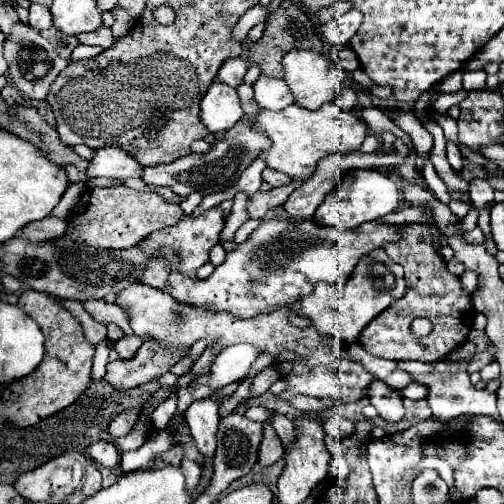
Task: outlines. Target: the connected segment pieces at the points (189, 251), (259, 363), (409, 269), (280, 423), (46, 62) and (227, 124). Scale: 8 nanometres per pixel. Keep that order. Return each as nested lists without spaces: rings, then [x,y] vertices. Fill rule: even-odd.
[[[214,207],[210,211],[204,211],[202,215],[198,217],[182,217],[182,221],[178,221],[176,225],[172,227],[166,227],[166,229],[160,229],[152,235],[148,235],[142,245],[146,249],[146,253],[158,253],[160,247],[168,247],[172,249],[178,257],[180,257],[180,273],[186,273],[188,277],[194,277],[196,279],[196,269],[204,263],[208,263],[208,253],[210,249],[220,241],[220,231],[224,229],[224,217],[222,217],[222,209],[220,207]]]
[[[263,353],[260,356],[258,356],[258,358],[252,364],[248,374],[244,377],[244,380],[254,377],[261,370],[271,365],[272,361],[272,356],[268,355],[268,353]]]
[[[406,225],[408,233],[402,243],[386,245],[390,259],[404,267],[406,293],[402,299],[392,303],[384,313],[380,313],[368,329],[360,335],[360,345],[376,357],[382,359],[416,359],[424,363],[434,363],[444,359],[448,353],[466,343],[472,327],[472,295],[462,287],[460,277],[454,277],[446,269],[446,261],[432,247],[432,229],[426,225]],[[416,317],[428,317],[434,323],[434,331],[422,339],[414,341],[408,337],[408,323]]]
[[[272,415],[272,427],[274,427],[274,431],[278,433],[278,437],[282,439],[282,443],[284,443],[284,447],[288,449],[292,443],[294,443],[294,439],[296,439],[296,431],[294,431],[294,423],[286,417],[286,415]]]
[[[18,21],[12,27],[12,33],[6,37],[6,41],[4,41],[4,57],[8,61],[8,71],[10,71],[10,77],[12,77],[14,85],[24,95],[28,95],[30,99],[38,99],[38,101],[46,99],[50,85],[58,77],[58,73],[68,65],[68,61],[58,57],[54,47],[36,29],[32,29],[30,25],[26,25],[22,21]]]
[[[214,81],[200,101],[200,123],[208,127],[210,133],[234,127],[242,115],[244,111],[240,107],[236,89],[220,81]]]

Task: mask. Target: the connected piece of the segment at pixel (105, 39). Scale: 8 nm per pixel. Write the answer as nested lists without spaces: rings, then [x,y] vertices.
[[[102,25],[98,31],[78,35],[78,39],[80,39],[80,43],[84,43],[84,45],[100,45],[100,47],[104,47],[104,49],[112,47],[114,41],[116,41],[116,37],[112,35],[110,27],[104,27],[104,25]]]

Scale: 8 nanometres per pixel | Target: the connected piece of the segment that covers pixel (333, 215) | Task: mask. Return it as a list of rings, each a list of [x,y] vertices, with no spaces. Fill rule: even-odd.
[[[372,169],[356,171],[342,177],[338,187],[332,193],[328,193],[324,203],[316,209],[314,219],[320,225],[334,225],[338,229],[356,229],[366,221],[374,221],[382,215],[396,211],[398,203],[400,203],[400,191],[386,173],[372,171]]]

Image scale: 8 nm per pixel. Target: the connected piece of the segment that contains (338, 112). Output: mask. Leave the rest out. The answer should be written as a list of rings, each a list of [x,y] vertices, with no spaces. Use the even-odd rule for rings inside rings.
[[[334,101],[316,111],[308,111],[294,103],[282,111],[262,109],[254,127],[266,131],[272,139],[272,147],[262,151],[258,157],[262,157],[274,171],[282,171],[292,179],[308,179],[314,173],[318,159],[326,155],[358,151],[368,133],[368,125],[362,117],[356,117],[352,111],[342,111]]]

